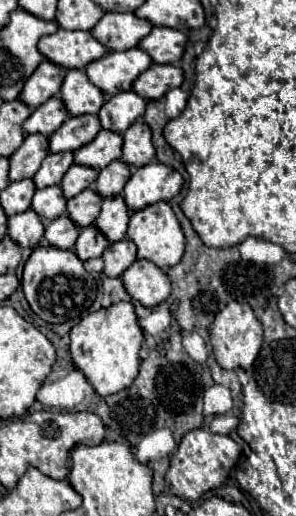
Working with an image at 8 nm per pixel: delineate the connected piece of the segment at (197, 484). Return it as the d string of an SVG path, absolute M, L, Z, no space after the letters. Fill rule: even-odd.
M190 430L182 436L178 450L174 452L170 460L170 468L166 472L166 480L174 488L174 494L184 498L184 500L198 500L204 492L218 488L226 482L230 470L240 458L242 448L230 438L230 436L220 436L212 434L208 430Z

